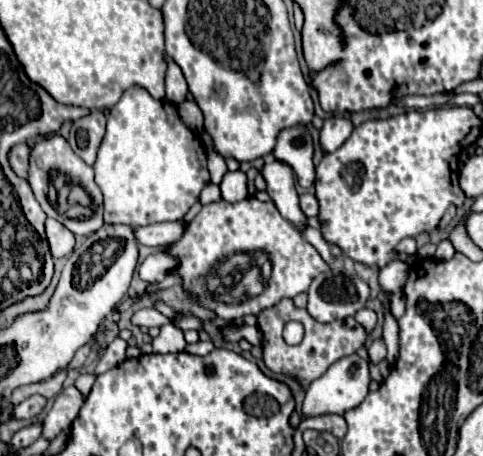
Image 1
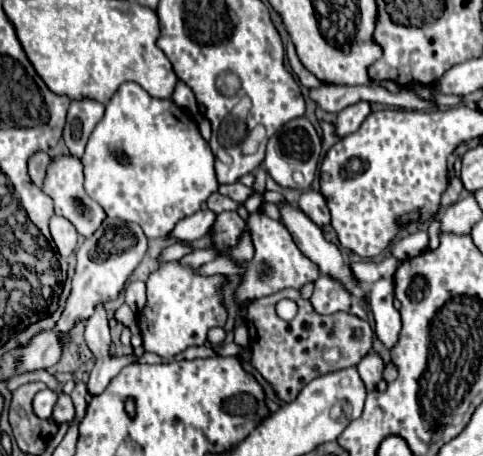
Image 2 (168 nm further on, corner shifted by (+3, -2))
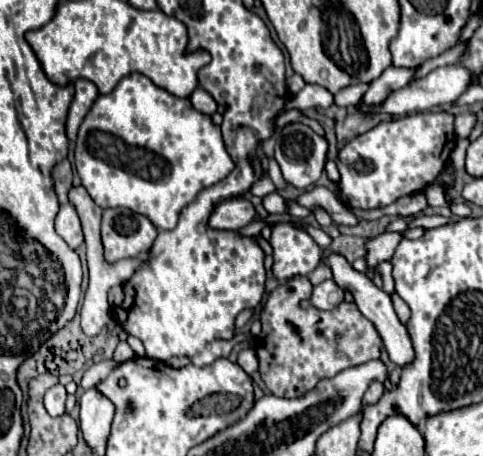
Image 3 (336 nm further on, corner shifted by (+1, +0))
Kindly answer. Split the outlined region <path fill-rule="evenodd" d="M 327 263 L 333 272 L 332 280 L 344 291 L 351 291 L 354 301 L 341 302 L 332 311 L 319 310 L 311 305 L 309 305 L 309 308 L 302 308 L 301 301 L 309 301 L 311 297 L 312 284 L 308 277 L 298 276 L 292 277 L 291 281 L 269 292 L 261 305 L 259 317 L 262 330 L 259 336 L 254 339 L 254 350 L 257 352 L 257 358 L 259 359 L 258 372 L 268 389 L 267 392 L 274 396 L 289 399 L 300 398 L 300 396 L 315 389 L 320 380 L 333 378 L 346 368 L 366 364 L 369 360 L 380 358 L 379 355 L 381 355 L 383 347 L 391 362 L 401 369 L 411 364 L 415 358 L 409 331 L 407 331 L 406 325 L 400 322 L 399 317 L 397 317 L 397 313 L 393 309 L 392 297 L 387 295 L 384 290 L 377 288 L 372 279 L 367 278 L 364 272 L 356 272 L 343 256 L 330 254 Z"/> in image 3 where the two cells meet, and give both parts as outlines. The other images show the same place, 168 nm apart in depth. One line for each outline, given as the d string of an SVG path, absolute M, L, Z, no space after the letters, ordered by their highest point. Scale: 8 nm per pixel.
M330 254L327 263L333 272L332 280L334 280L340 288L343 288L344 291L351 291L361 314L370 320L370 322L373 322L375 329L377 329L381 339L383 339L385 351L391 359L391 362L401 369L411 364L415 358L413 343L409 337L409 331L407 331L406 325L400 322L397 313L395 313L395 309L393 309L392 297L387 295L384 290L377 288L377 286L373 284L372 279L367 278L364 272L356 272L343 256Z
M292 277L291 281L269 292L261 305L259 317L262 330L254 339L254 350L259 359L258 372L268 389L267 392L280 398L300 398L315 389L320 380L333 378L346 368L366 364L369 360L380 358L381 349L384 347L383 339L375 329L373 322L361 314L355 301L341 302L332 311L319 310L311 305L309 308L302 308L301 301L309 301L311 293L312 284L308 277Z

